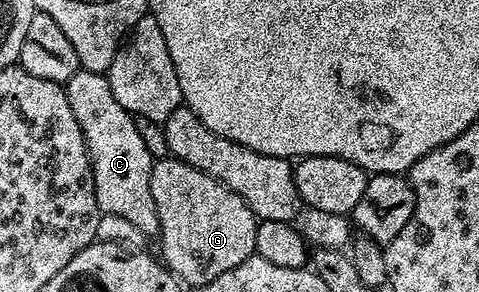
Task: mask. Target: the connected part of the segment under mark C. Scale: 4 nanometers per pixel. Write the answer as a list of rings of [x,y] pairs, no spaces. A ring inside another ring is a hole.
[[[79,69],[64,85],[68,106],[80,125],[84,145],[90,158],[94,174],[96,205],[101,214],[116,213],[132,221],[148,237],[157,236],[158,214],[156,201],[152,201],[150,178],[156,160],[148,153],[140,138],[140,129],[134,124],[135,116],[129,115],[112,94],[109,78],[103,73],[92,73]]]

